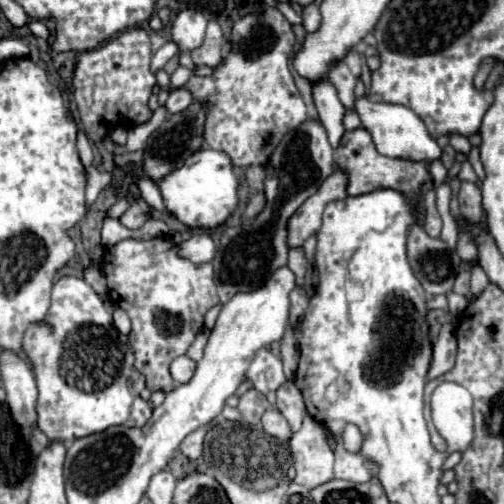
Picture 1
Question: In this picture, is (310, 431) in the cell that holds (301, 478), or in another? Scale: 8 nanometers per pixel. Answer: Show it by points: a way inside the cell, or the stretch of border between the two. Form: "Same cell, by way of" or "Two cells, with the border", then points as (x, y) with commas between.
Same cell, by way of (315, 470)

